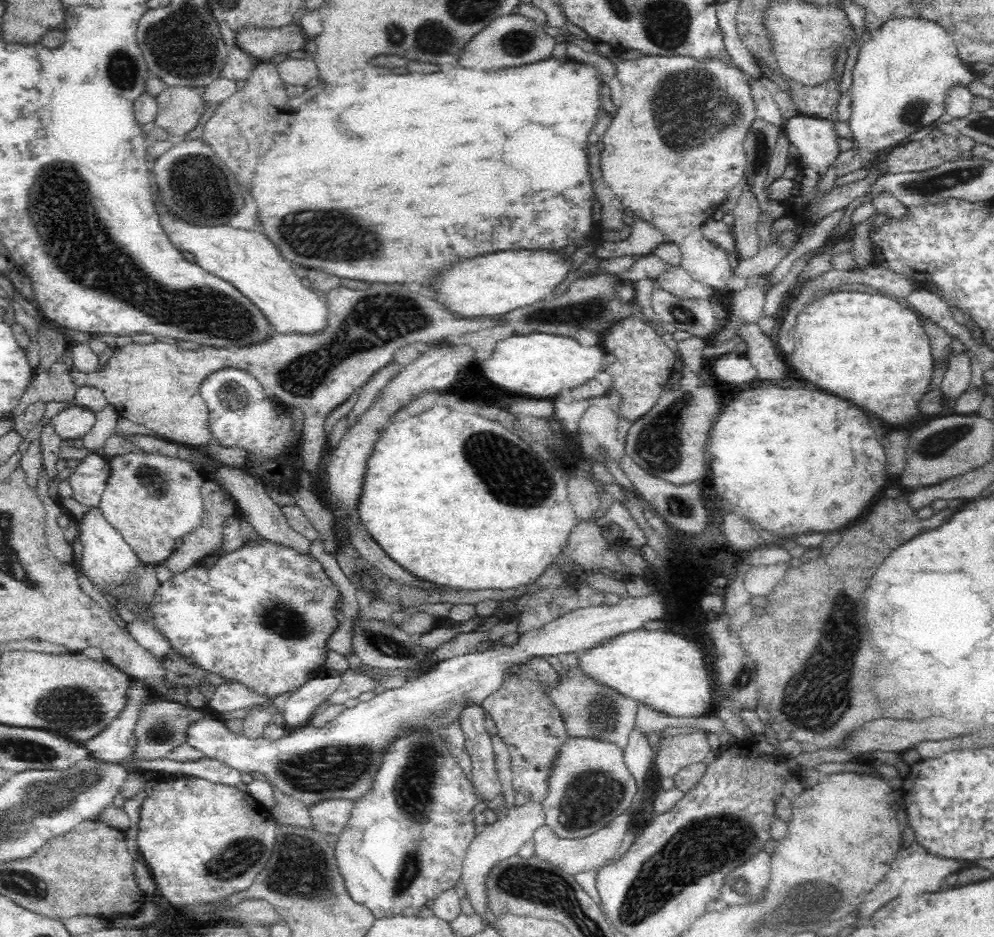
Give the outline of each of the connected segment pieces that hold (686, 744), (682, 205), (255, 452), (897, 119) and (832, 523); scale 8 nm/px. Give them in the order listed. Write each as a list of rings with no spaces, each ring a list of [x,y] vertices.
[[[693,732],[660,740],[654,764],[660,778],[661,790],[676,787],[674,776],[690,764],[703,762],[708,754],[710,742],[704,733]]]
[[[617,54],[604,56],[615,60],[615,76],[620,80],[622,86],[623,97],[621,99],[618,114],[612,118],[612,122],[608,124],[602,142],[604,148],[600,150],[600,166],[602,166],[602,174],[604,181],[608,187],[613,190],[616,198],[622,203],[624,208],[629,208],[632,216],[637,216],[646,222],[649,222],[654,228],[657,228],[662,234],[665,242],[676,243],[681,251],[681,265],[690,273],[692,278],[710,285],[714,290],[727,292],[726,279],[733,272],[729,264],[729,257],[726,256],[724,250],[720,250],[718,246],[714,246],[710,239],[706,239],[702,235],[702,224],[710,217],[718,216],[721,204],[726,200],[730,190],[734,189],[737,184],[745,177],[745,168],[747,164],[747,156],[745,152],[745,139],[752,126],[752,122],[756,120],[756,110],[751,95],[751,85],[749,85],[743,77],[742,70],[732,68],[722,64],[719,60],[696,60],[695,58],[684,55],[672,56],[648,56],[645,55],[637,60],[620,61],[616,59]]]
[[[223,368],[222,370],[216,370],[216,372],[209,374],[199,385],[198,394],[206,403],[207,427],[209,433],[212,435],[214,442],[219,443],[225,447],[232,446],[232,448],[234,448],[234,446],[236,446],[236,448],[242,448],[242,450],[244,450],[245,462],[249,464],[246,465],[244,463],[242,468],[242,471],[246,476],[251,476],[258,482],[268,486],[268,488],[272,488],[272,490],[278,490],[278,492],[288,492],[289,490],[299,486],[298,478],[300,478],[300,471],[294,468],[294,464],[296,464],[296,462],[302,458],[302,446],[304,446],[306,439],[303,438],[302,430],[300,430],[300,434],[294,430],[294,418],[292,418],[292,414],[290,414],[289,406],[286,407],[286,405],[281,403],[277,398],[274,398],[272,395],[268,395],[267,390],[264,389],[264,385],[262,385],[258,379],[254,378],[252,374],[248,373],[247,371],[242,371],[235,368]]]
[[[896,18],[880,26],[871,39],[859,45],[849,90],[852,112],[848,120],[849,134],[858,154],[867,161],[890,146],[900,145],[922,126],[930,126],[945,112],[945,90],[954,83],[968,86],[977,76],[959,57],[953,38],[934,21],[922,18]]]
[[[759,384],[751,390],[739,392],[736,398],[732,398],[729,403],[720,408],[719,415],[709,432],[706,450],[710,452],[713,458],[712,462],[708,464],[708,470],[711,470],[713,477],[708,482],[716,489],[720,500],[725,503],[725,506],[728,506],[728,510],[748,522],[758,523],[777,538],[792,538],[794,534],[802,534],[802,532],[808,532],[808,530],[828,532],[828,530],[842,528],[842,526],[850,524],[852,520],[856,520],[858,514],[872,504],[872,500],[882,492],[882,488],[886,484],[887,468],[884,468],[886,464],[884,450],[876,440],[876,434],[870,426],[870,418],[866,416],[866,412],[862,412],[860,408],[852,406],[850,402],[840,400],[838,396],[826,394],[822,390],[796,388],[796,386],[782,388],[782,386],[762,386]]]

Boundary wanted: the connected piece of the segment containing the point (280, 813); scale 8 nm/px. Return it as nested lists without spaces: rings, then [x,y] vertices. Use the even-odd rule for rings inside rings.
[[[276,788],[273,789],[273,796],[276,804],[269,811],[278,824],[315,829],[309,815],[309,806],[304,801]]]

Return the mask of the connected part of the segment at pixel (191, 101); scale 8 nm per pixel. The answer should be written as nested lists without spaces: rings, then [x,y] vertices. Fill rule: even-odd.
[[[168,86],[155,96],[157,116],[154,127],[166,130],[171,139],[183,138],[192,132],[209,104],[204,99],[206,86]]]

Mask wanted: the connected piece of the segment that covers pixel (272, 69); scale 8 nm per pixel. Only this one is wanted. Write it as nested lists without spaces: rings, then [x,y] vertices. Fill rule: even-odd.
[[[260,60],[258,66],[251,68],[249,77],[241,90],[231,94],[225,101],[220,102],[215,114],[204,125],[204,140],[218,157],[226,162],[228,168],[236,174],[239,184],[250,191],[250,176],[254,174],[258,158],[270,150],[269,119],[270,114],[276,112],[288,112],[291,106],[288,101],[291,98],[284,88],[285,82],[280,78],[278,65],[272,60]],[[236,152],[236,154],[230,154]]]

